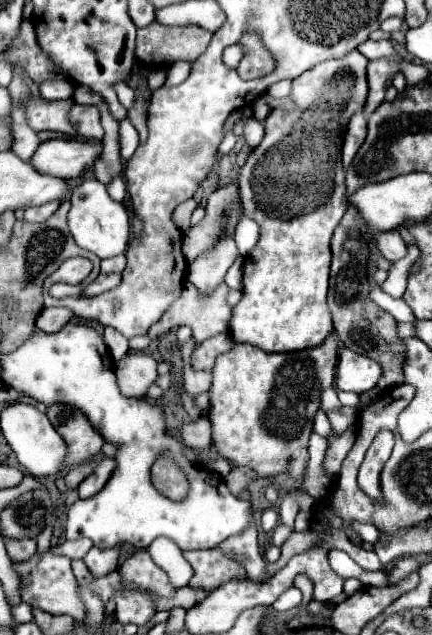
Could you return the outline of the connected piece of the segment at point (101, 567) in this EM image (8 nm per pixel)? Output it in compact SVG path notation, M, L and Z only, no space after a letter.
M91 547L91 551L85 555L85 563L89 567L89 571L95 575L95 577L103 577L111 571L117 569L117 561L119 561L119 547L111 547L107 551L103 549L97 549L97 547Z

